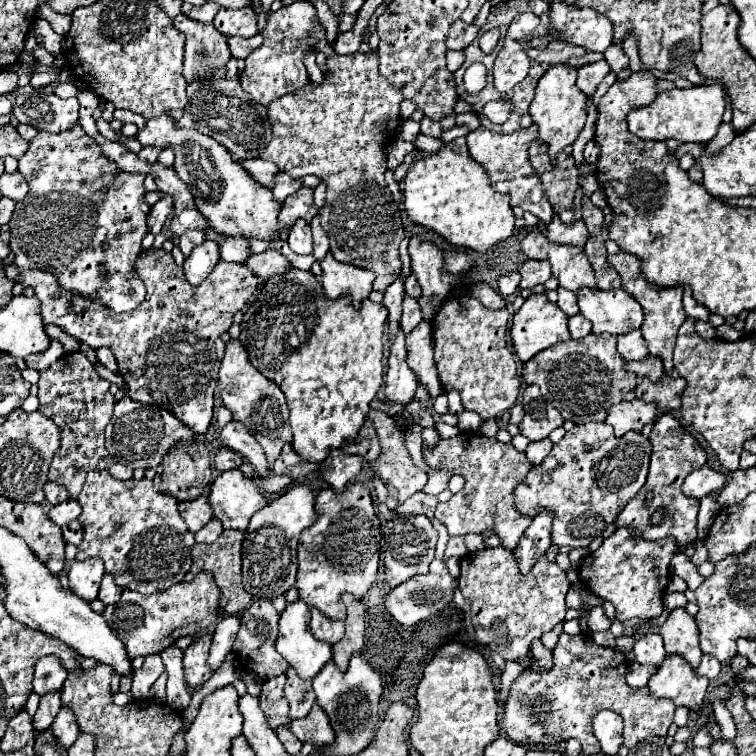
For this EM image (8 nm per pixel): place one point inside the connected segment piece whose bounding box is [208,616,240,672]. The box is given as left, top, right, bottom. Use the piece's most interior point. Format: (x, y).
(225, 634)

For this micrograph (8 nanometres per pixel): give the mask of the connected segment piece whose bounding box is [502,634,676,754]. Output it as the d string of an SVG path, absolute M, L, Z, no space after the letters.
M562 634L556 648L554 648L554 668L550 672L532 672L524 670L510 686L508 700L504 704L504 718L502 726L510 740L522 746L552 746L564 740L576 738L582 744L586 754L600 754L600 742L592 732L592 718L600 710L614 710L624 718L624 746L632 748L640 740L648 736L668 736L668 728L674 718L674 702L666 698L652 698L648 688L630 688L624 680L626 674L626 656L618 648L602 648L598 646L588 634L568 636Z

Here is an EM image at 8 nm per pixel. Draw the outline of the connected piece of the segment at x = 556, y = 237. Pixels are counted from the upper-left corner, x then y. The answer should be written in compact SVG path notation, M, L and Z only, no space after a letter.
M554 216L554 220L548 224L548 232L546 238L550 242L556 244L570 244L570 246L584 246L588 240L588 230L584 220L580 222L570 222L570 224L562 224L558 220L558 216Z

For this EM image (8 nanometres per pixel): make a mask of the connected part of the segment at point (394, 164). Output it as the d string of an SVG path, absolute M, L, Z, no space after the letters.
M396 140L394 146L392 146L390 152L388 152L388 168L390 168L390 170L396 170L396 168L402 164L404 156L406 156L408 152L412 152L412 150L414 150L414 144L412 144L412 142Z

